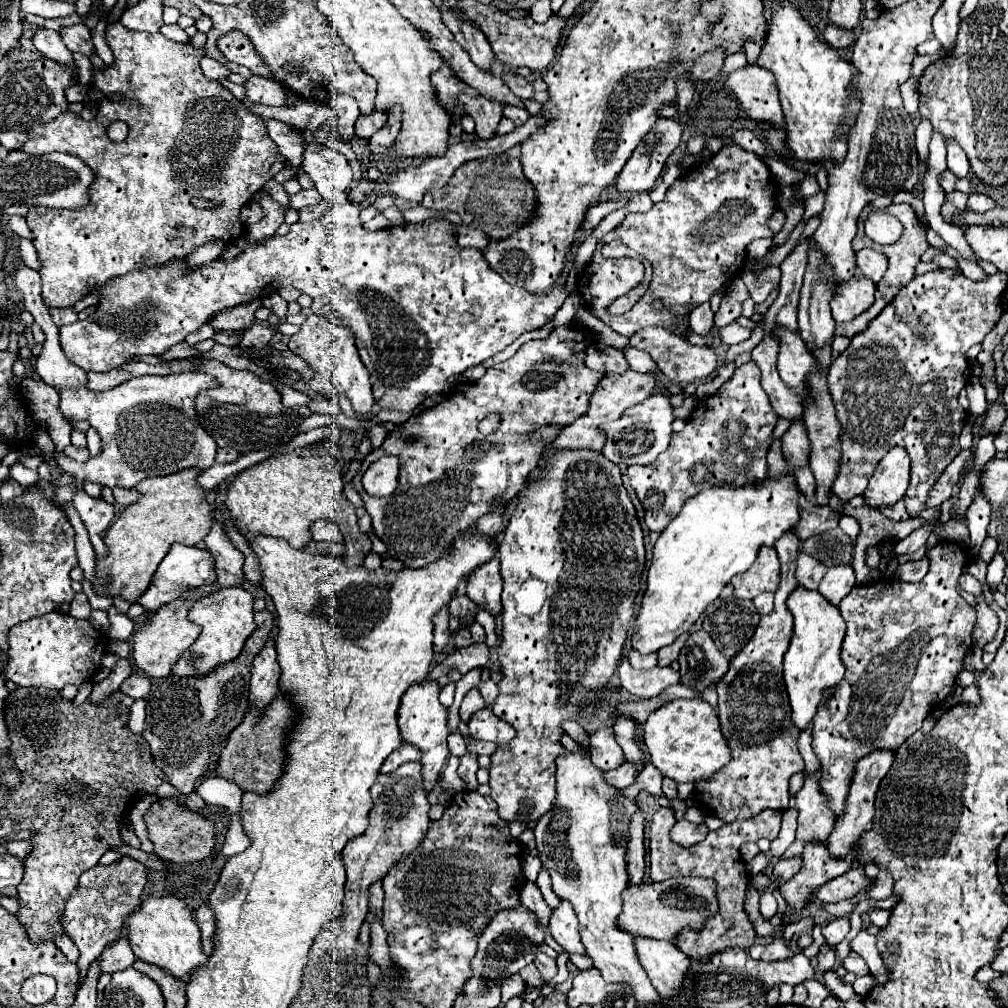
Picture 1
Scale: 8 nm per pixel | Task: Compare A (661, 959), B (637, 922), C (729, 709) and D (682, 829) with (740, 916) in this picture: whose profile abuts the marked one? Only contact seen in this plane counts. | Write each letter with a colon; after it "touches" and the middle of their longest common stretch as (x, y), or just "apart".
A: touches (682, 950)
B: touches (715, 895)
C: touches (755, 815)
D: touches (680, 843)

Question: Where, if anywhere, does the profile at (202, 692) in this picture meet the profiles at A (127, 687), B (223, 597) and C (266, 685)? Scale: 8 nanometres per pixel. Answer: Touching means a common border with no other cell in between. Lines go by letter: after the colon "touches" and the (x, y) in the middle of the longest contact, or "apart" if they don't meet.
A: touches (149, 690)
B: touches (226, 661)
C: touches (251, 668)

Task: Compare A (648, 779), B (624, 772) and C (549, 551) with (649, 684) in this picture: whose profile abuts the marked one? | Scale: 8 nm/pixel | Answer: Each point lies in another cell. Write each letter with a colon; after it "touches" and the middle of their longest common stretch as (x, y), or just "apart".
A: apart
B: apart
C: touches (618, 666)

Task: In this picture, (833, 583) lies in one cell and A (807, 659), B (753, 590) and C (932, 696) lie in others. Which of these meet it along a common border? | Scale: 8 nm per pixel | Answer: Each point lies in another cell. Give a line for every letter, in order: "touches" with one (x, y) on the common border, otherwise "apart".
A: touches (827, 598)
B: apart
C: touches (847, 594)

